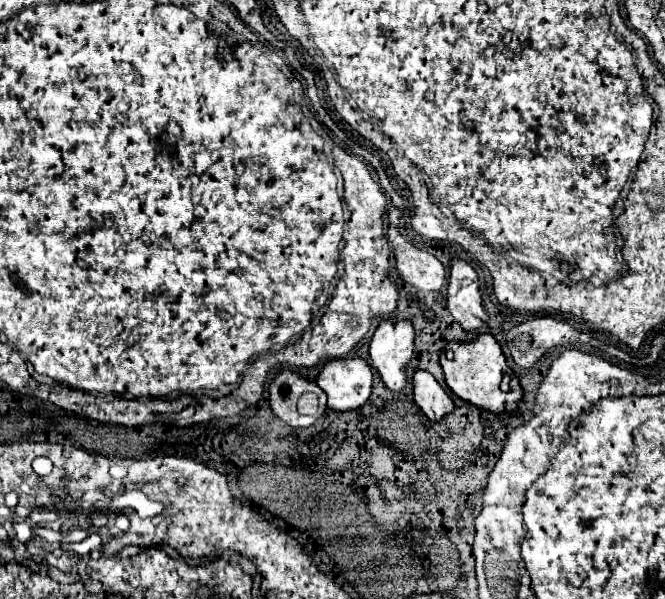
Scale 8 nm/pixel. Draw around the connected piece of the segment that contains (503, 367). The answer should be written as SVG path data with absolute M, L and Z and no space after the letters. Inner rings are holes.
M480 335L474 343L448 343L446 351L440 355L440 365L446 375L446 385L460 399L494 415L502 415L502 413L518 415L518 403L522 401L524 391L516 375L508 367L498 341L492 335ZM504 375L510 377L508 389L502 389Z

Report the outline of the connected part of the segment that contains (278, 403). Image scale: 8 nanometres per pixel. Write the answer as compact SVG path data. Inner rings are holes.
M282 371L276 375L276 379L270 385L270 409L274 411L276 417L280 417L290 427L312 427L314 421L326 411L326 397L324 397L324 391L316 383L296 375L292 371ZM306 391L316 393L318 401L320 401L318 413L314 417L300 415L296 409L300 395Z

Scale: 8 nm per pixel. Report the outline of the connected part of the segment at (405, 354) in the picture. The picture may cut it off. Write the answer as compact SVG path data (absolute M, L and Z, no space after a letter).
M388 319L382 321L370 341L370 359L374 369L380 373L380 379L390 391L404 391L408 385L408 367L414 357L414 329L410 321Z

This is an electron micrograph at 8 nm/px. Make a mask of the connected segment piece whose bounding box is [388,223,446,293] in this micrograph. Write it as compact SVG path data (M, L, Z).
M396 223L388 227L388 241L394 247L396 267L406 283L416 283L424 291L440 293L446 285L446 269L444 265L424 249L414 247L410 241L402 237Z

